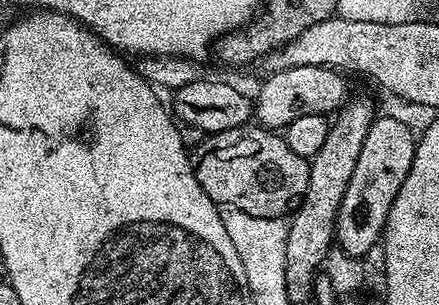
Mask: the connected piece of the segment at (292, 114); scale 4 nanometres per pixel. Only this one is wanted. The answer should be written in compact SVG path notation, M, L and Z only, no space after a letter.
M326 65L278 69L267 75L264 86L254 93L254 117L268 131L283 131L302 115L335 114L350 97L345 74Z

